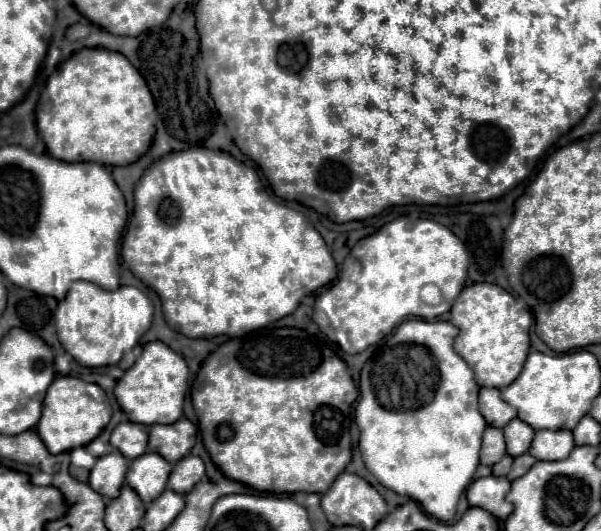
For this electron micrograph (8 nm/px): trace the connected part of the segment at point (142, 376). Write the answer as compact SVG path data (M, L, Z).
M151 341L143 347L143 355L135 361L131 369L117 381L115 397L121 409L127 413L129 421L155 425L155 423L175 423L183 415L183 401L187 391L187 363L185 359L169 349L161 341Z

